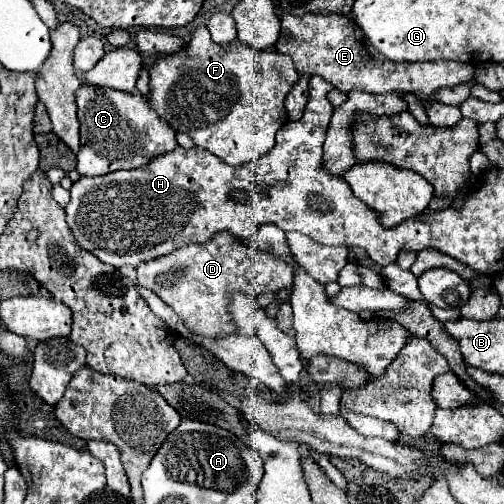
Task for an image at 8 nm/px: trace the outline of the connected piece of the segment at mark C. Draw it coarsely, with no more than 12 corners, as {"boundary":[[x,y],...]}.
{"boundary":[[81,85],[77,171],[137,169],[177,147],[145,95]]}

